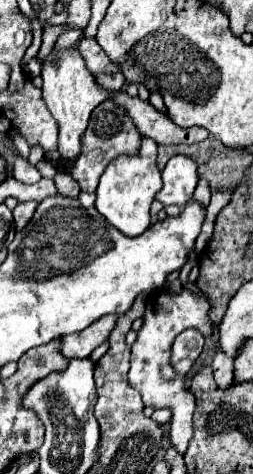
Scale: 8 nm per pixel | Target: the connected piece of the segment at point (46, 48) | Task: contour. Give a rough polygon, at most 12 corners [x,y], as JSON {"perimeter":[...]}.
{"perimeter":[[64,25],[43,26],[42,44],[37,61],[53,50],[58,37],[69,28]]}

